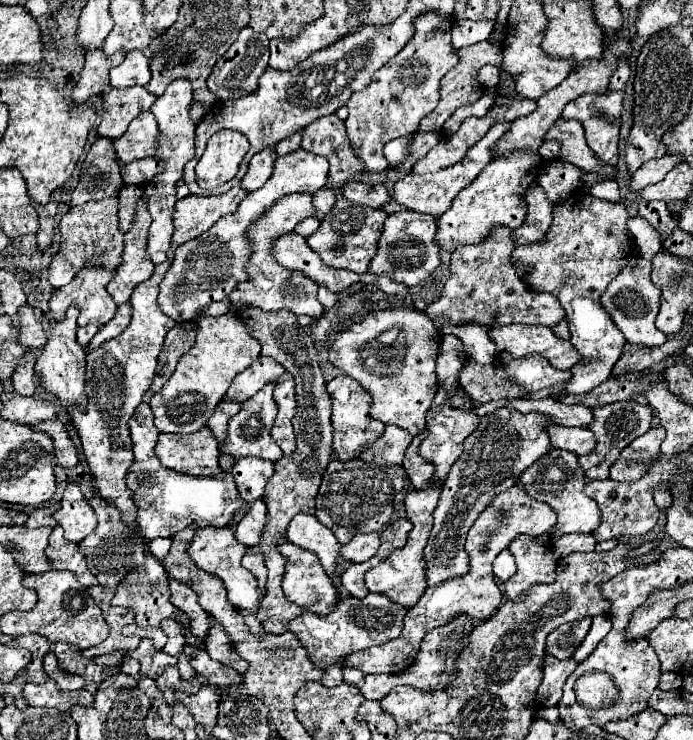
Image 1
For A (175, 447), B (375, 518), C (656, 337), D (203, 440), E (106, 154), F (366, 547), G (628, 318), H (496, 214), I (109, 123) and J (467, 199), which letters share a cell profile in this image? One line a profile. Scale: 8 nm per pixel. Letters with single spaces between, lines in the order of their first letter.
A D
B
C G
E
F
H J
I

